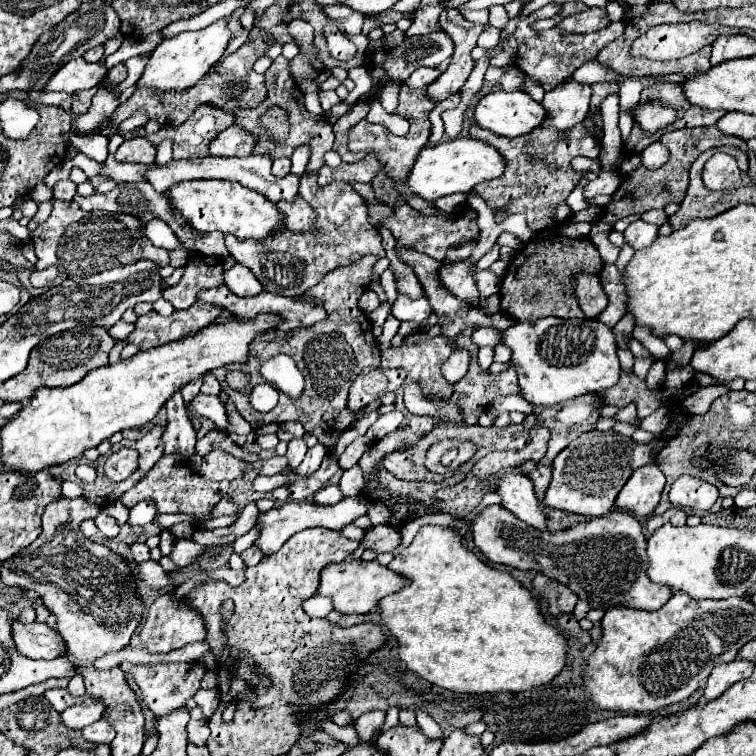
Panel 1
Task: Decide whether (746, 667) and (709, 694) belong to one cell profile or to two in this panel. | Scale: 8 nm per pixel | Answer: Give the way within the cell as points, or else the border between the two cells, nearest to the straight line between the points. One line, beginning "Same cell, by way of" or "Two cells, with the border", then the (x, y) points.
Same cell, by way of (721, 682)

